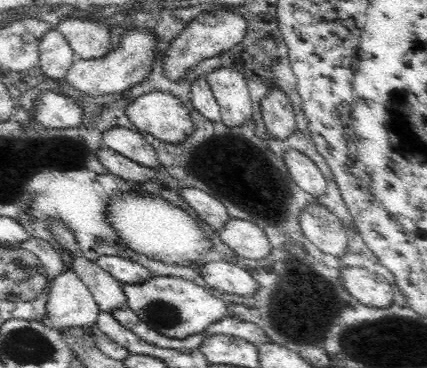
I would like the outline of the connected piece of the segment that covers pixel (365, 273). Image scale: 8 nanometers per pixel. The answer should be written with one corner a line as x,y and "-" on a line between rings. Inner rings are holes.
346,266
339,274
348,293
358,302
374,308
384,308
392,304
392,286
382,275
370,272
366,268

